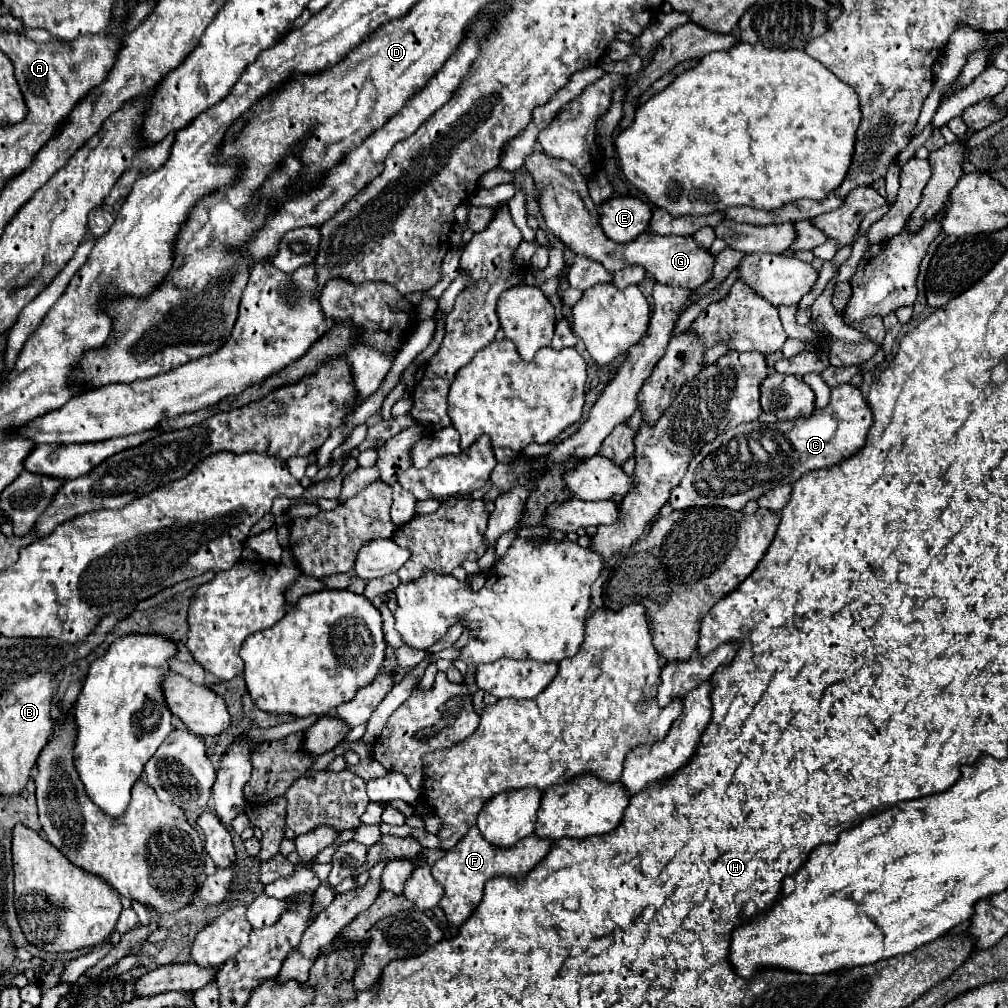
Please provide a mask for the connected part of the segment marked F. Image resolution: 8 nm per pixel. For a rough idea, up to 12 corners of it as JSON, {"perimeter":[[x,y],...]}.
{"perimeter":[[472,826],[432,864],[444,888],[440,908],[460,928],[484,884],[524,880],[550,840],[532,834],[496,848]]}

